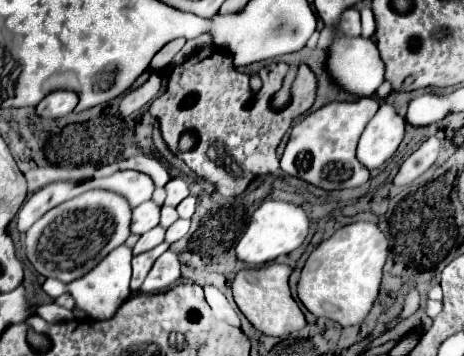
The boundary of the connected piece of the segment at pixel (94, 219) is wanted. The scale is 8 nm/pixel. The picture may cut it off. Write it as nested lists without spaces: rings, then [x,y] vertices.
[[[89,190],[45,212],[27,230],[27,258],[45,278],[73,282],[91,272],[111,250],[125,244],[131,234],[129,224],[131,204],[123,196],[107,190]]]

